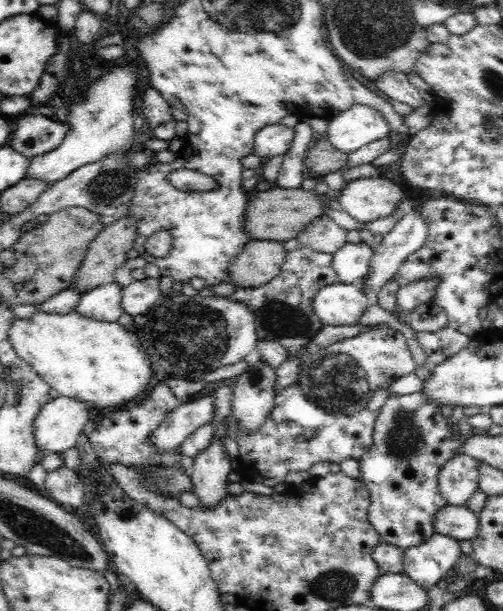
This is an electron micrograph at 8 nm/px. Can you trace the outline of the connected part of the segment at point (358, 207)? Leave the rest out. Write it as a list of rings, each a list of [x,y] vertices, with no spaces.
[[[382,175],[354,178],[339,188],[336,204],[357,222],[367,223],[396,213],[404,192]]]

